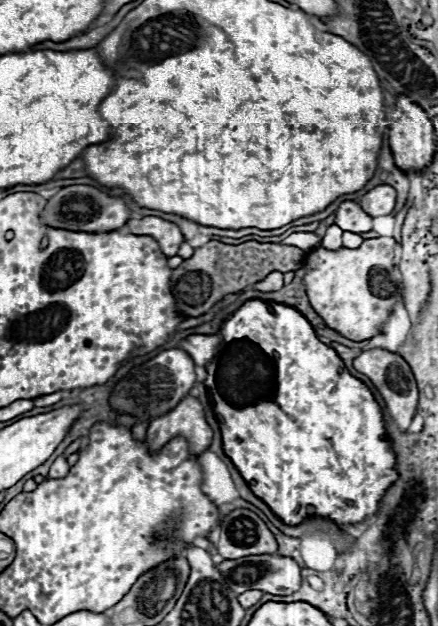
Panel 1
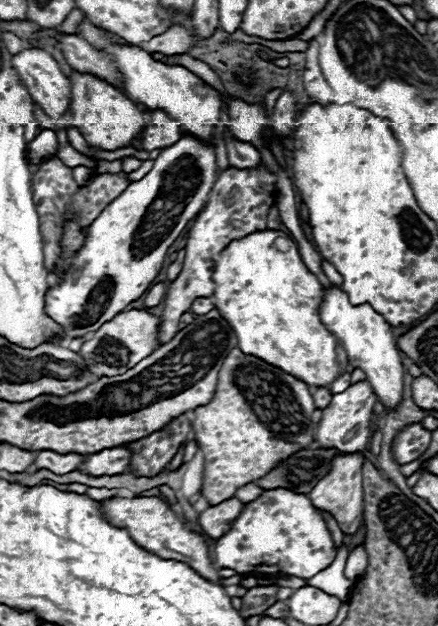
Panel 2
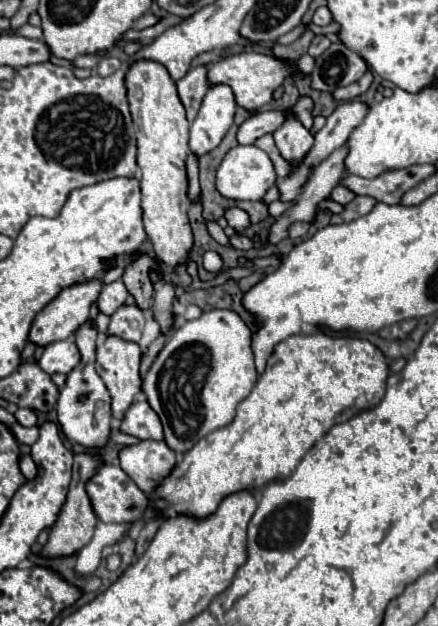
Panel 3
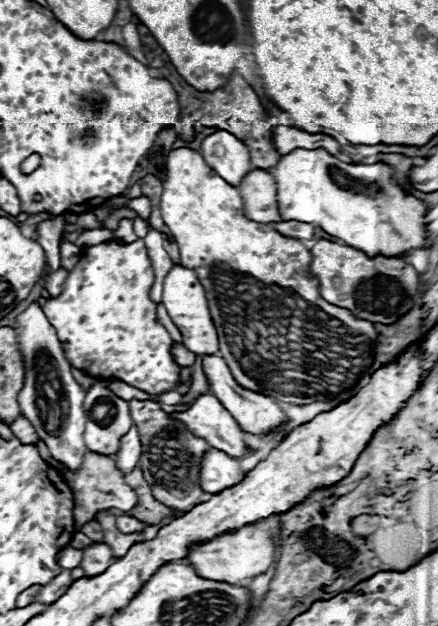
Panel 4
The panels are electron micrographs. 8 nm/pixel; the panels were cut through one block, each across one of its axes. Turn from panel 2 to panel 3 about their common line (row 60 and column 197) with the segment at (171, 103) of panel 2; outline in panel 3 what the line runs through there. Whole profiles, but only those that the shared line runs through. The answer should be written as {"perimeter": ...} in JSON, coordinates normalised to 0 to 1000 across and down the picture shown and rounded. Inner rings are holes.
{"perimeter":[[[502,134],[470,147],[447,192],[434,198],[434,240],[457,252],[489,240],[534,192],[534,150],[525,137]]]}

